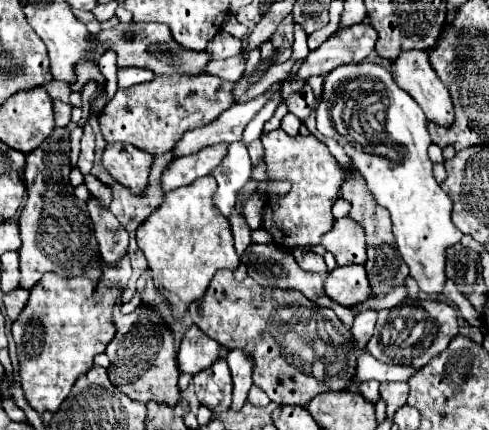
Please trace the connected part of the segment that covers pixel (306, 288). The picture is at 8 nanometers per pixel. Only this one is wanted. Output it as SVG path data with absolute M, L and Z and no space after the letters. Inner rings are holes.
M251 243L251 245L245 249L245 253L241 255L241 263L245 263L249 277L253 277L259 285L297 289L297 291L301 291L307 299L311 299L313 303L317 303L317 305L321 305L321 307L331 307L331 309L337 313L337 317L339 317L343 323L347 323L347 327L353 323L355 309L345 307L345 305L339 305L339 303L335 303L333 299L329 299L329 297L325 295L325 291L323 291L323 275L303 271L303 269L297 265L295 257L293 257L291 253L287 253L287 251L283 251L283 247L279 247L279 245L275 245L275 243L271 243L271 245Z

